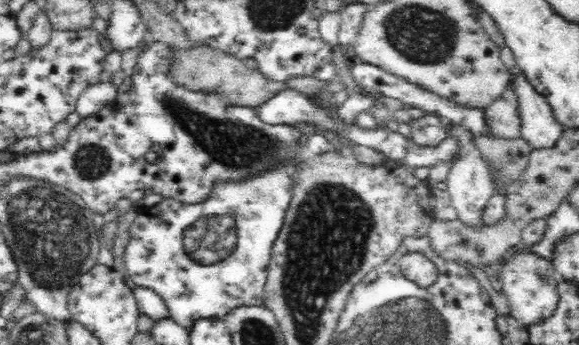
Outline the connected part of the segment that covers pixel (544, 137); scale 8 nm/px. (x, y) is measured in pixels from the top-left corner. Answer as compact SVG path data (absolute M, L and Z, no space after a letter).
M523 70L510 79L510 90L518 101L521 136L535 148L551 147L563 131L549 100L527 78Z

